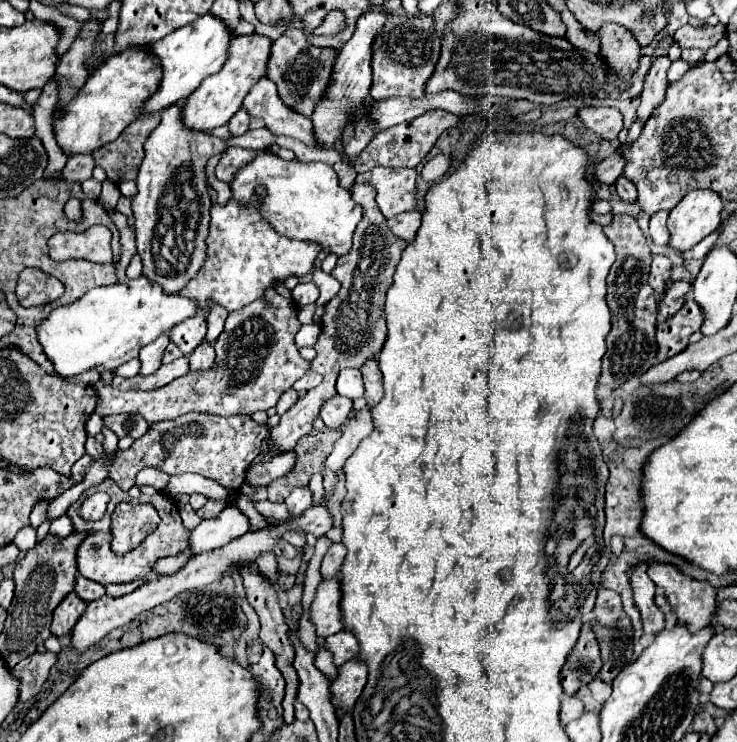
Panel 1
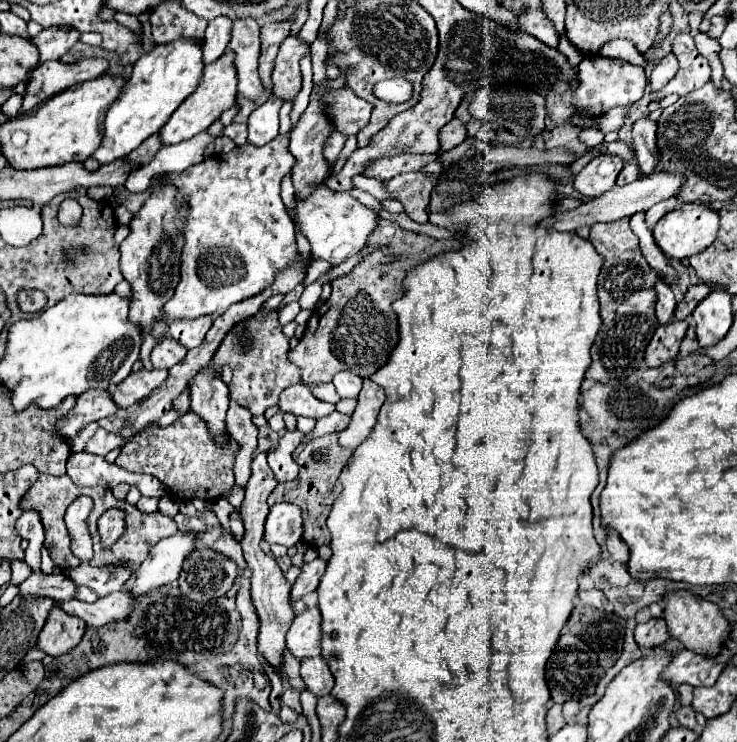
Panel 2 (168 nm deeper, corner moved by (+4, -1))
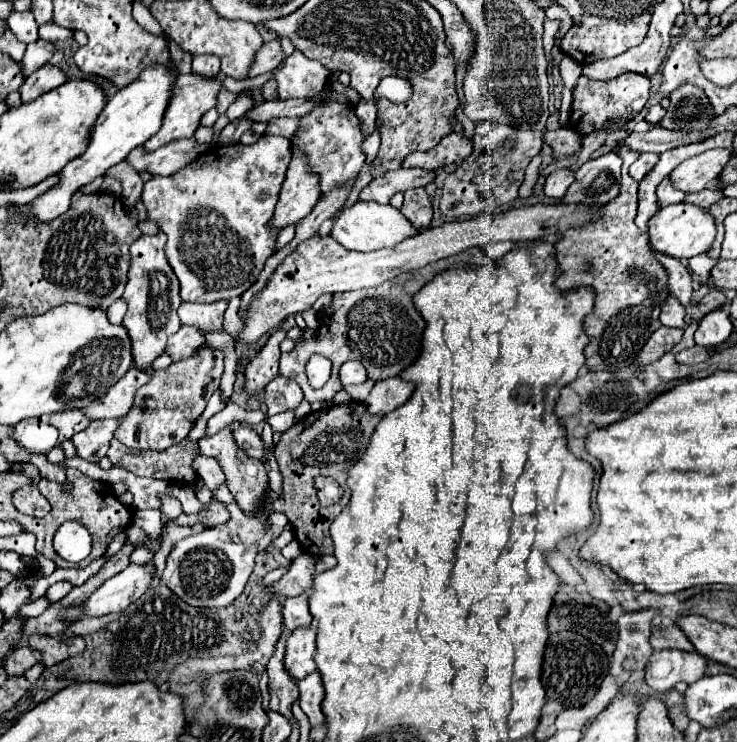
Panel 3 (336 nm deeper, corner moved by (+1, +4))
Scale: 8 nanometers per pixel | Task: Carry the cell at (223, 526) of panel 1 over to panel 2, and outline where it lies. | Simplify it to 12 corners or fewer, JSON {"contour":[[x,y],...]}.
{"contour":[[176,533],[136,567],[132,595],[144,597],[178,579],[194,535]]}

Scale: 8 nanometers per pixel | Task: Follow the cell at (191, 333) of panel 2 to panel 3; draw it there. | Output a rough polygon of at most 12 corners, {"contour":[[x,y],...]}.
{"contour":[[183,302],[181,324],[209,334],[223,326],[227,302]]}

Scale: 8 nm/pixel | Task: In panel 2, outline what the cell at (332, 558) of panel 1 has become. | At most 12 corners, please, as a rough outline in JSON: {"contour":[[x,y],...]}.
{"contour":[[320,557],[304,563],[292,583],[290,599],[316,591],[326,563]]}

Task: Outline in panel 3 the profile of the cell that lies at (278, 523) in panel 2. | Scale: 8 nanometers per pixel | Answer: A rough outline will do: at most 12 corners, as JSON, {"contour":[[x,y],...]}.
{"contour":[[283,512],[179,540],[161,580],[191,606],[243,592],[257,552],[289,526]]}

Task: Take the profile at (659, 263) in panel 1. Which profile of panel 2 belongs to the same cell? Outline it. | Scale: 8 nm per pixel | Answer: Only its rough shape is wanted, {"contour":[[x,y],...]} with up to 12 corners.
{"contour":[[662,279],[656,283],[658,323],[670,323],[676,311],[672,287]]}

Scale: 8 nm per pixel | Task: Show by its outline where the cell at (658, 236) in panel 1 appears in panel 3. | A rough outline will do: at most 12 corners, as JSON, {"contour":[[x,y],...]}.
{"contour":[[669,180],[657,188],[661,208],[679,204],[685,192],[673,188]]}

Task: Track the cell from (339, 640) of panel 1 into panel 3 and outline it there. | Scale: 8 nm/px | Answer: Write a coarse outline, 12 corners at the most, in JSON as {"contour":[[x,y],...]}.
{"contour":[[319,672],[299,682],[299,704],[311,726],[323,722],[325,698]]}

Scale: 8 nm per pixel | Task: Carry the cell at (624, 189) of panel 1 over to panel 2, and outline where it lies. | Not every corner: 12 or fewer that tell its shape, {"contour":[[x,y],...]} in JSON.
{"contour":[[626,163],[616,185],[628,185],[638,179],[638,165]]}

